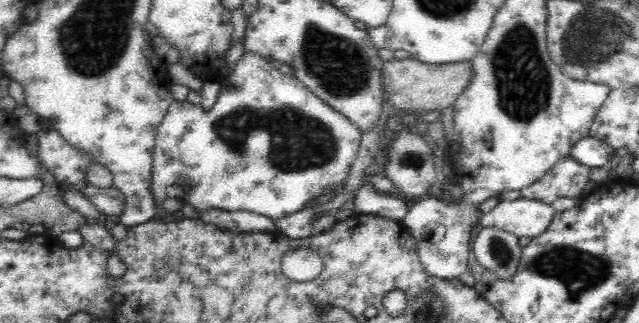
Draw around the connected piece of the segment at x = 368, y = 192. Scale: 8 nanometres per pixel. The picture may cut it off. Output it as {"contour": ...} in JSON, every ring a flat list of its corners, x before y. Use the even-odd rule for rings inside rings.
{"contour":[[368,176,363,179,354,194,354,199,349,206,355,215,378,215,401,222,408,210,405,199,396,195,383,195,375,189]]}

